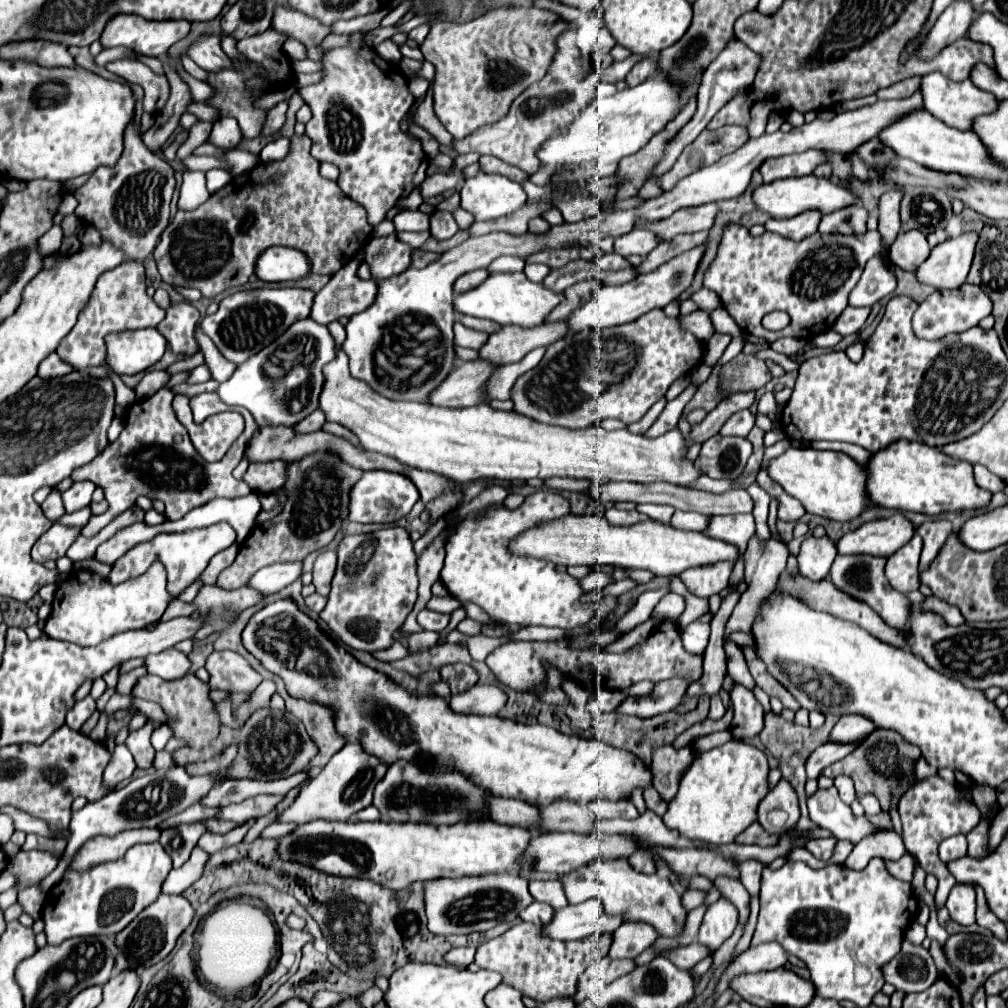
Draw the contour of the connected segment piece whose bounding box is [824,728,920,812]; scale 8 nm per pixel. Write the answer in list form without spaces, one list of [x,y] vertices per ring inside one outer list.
[[[880,728],[880,730],[874,730],[872,736],[868,736],[852,754],[848,754],[840,762],[834,762],[828,768],[824,768],[824,776],[828,776],[828,778],[836,778],[840,774],[850,776],[854,780],[858,794],[868,794],[868,792],[876,794],[876,798],[882,802],[882,810],[888,812],[890,790],[894,786],[898,786],[904,780],[904,776],[908,782],[914,778],[916,758],[920,758],[920,748],[916,748],[914,744],[908,744],[898,732]]]

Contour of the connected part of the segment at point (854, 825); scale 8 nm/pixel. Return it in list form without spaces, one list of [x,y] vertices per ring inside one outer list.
[[[834,786],[824,792],[818,790],[816,794],[808,796],[806,802],[808,802],[810,820],[820,828],[830,830],[838,840],[850,840],[858,844],[864,836],[876,830],[866,818],[856,818],[852,814],[850,806],[846,806],[840,800]]]

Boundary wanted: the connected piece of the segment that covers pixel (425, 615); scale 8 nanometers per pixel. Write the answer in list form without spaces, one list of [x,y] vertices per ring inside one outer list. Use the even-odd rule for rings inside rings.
[[[420,610],[418,612],[418,624],[422,630],[434,630],[434,632],[442,632],[450,622],[450,614],[440,614],[434,610]]]

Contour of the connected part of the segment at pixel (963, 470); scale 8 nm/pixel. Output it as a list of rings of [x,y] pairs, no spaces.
[[[898,440],[874,452],[864,464],[864,472],[868,472],[868,498],[882,508],[936,516],[950,510],[982,508],[992,498],[988,490],[976,486],[972,466],[968,462],[954,460],[942,454],[938,448],[930,448],[920,442]]]

